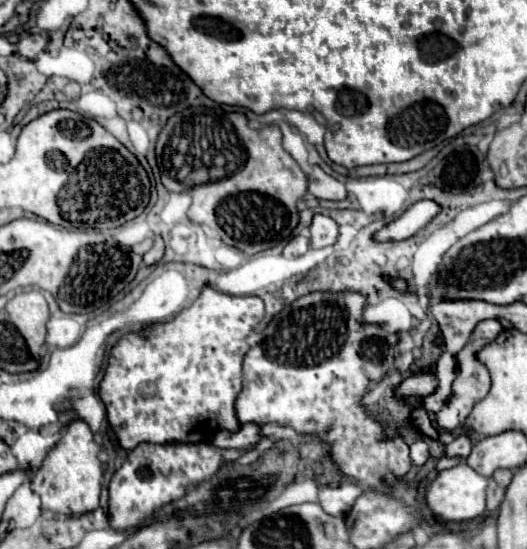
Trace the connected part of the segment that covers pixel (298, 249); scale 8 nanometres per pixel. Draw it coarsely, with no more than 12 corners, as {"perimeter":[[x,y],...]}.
{"perimeter":[[294,237],[284,257],[300,257],[310,249],[306,237]]}

